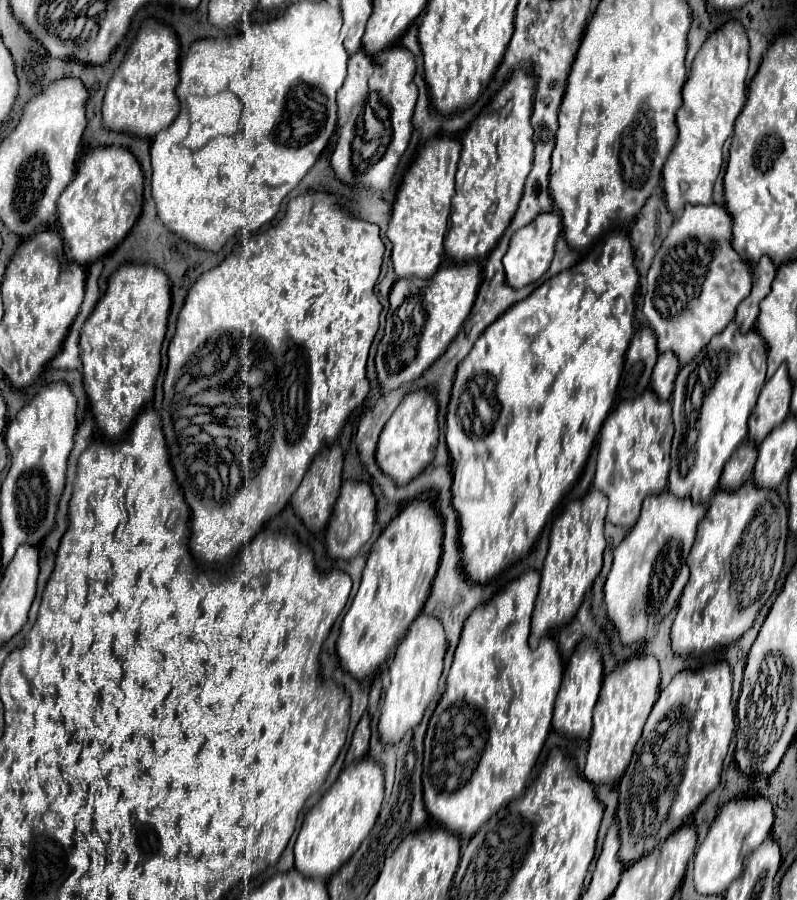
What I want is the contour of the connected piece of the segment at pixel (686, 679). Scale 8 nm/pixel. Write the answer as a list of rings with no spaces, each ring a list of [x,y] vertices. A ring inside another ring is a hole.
[[[721,660],[699,670],[683,670],[661,690],[631,764],[619,782],[619,860],[629,866],[645,856],[679,826],[687,824],[699,804],[719,786],[723,758],[735,732],[731,706],[731,666]]]

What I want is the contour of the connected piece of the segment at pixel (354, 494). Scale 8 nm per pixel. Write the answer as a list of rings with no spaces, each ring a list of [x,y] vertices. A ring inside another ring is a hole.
[[[345,480],[339,492],[339,498],[335,502],[333,514],[329,518],[327,524],[327,534],[325,534],[325,546],[327,546],[327,554],[331,558],[355,558],[361,550],[361,546],[371,538],[373,532],[373,522],[375,522],[375,496],[369,484],[365,482],[355,482],[355,480]]]

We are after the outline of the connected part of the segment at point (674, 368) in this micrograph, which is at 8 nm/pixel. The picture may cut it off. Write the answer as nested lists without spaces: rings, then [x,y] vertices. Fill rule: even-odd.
[[[663,352],[659,354],[659,362],[655,364],[653,376],[651,376],[651,390],[663,398],[669,400],[673,394],[673,382],[679,372],[679,360],[675,358],[673,352]]]

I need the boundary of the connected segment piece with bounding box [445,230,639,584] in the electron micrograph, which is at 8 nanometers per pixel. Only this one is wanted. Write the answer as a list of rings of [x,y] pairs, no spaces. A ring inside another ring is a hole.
[[[613,230],[609,236],[603,238],[603,276],[593,276],[585,278],[583,274],[577,274],[575,270],[565,270],[551,280],[543,282],[537,290],[533,290],[525,300],[513,304],[503,316],[499,316],[475,342],[467,358],[459,364],[457,378],[453,384],[451,392],[451,402],[447,410],[447,446],[453,458],[453,508],[459,512],[459,524],[461,524],[461,566],[463,572],[475,580],[475,582],[485,582],[499,574],[505,566],[511,566],[519,558],[527,556],[529,550],[533,548],[541,528],[545,526],[547,518],[551,516],[553,508],[559,504],[563,494],[577,482],[581,468],[585,466],[585,460],[591,452],[591,446],[601,430],[601,424],[605,416],[609,414],[617,384],[623,372],[623,358],[629,346],[629,340],[633,336],[633,310],[635,310],[635,292],[639,284],[639,274],[635,268],[635,254],[631,246],[631,238],[627,230]]]

